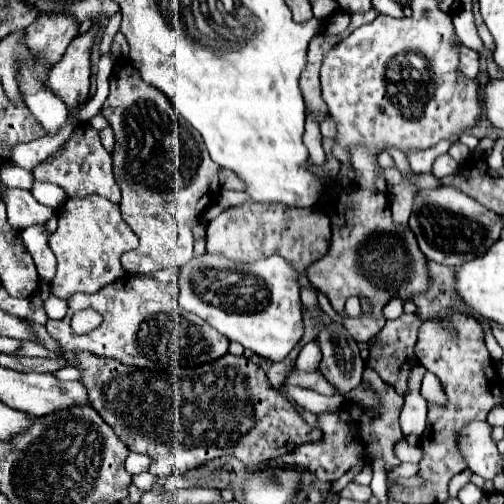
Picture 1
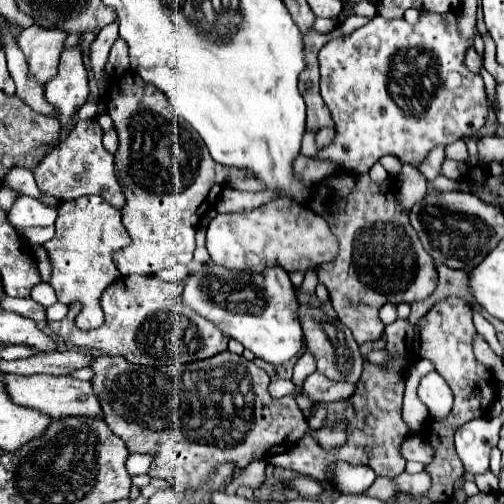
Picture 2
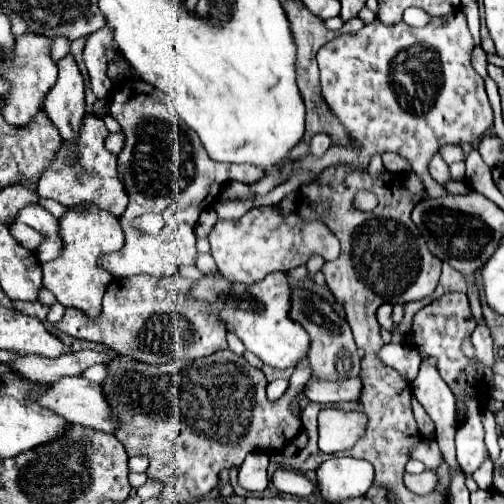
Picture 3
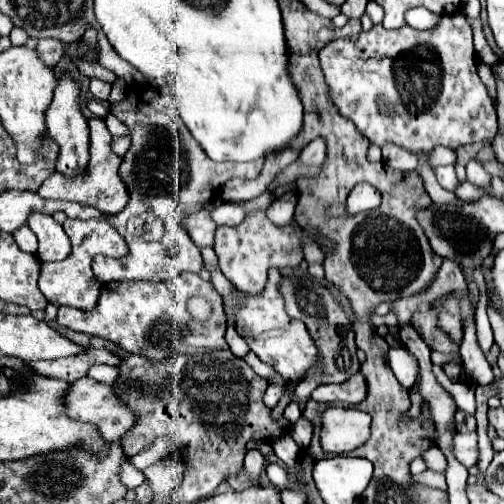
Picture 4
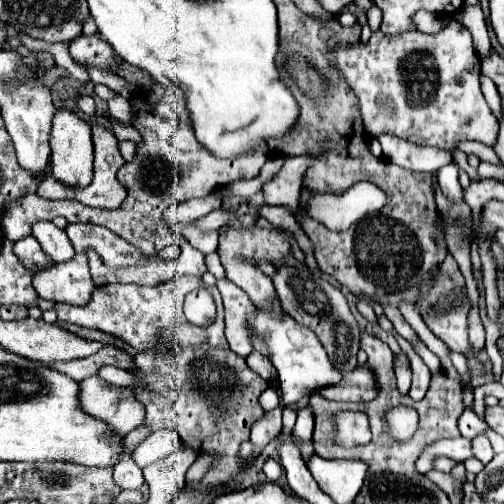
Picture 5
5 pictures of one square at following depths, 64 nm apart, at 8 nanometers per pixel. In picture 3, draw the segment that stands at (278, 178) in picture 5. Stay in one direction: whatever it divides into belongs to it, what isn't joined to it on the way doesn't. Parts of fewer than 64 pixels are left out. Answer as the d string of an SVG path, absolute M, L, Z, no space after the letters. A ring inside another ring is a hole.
M324 132L316 134L316 136L310 140L310 154L314 154L314 156L322 156L324 150L330 148L330 142L332 142L332 140L330 140L328 134L324 134Z

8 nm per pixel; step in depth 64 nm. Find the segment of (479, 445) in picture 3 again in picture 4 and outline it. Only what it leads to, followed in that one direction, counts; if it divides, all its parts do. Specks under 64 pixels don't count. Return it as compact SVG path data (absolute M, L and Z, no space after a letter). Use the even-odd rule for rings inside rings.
M432 364L432 370L438 382L444 384L444 388L452 394L456 406L460 406L462 410L474 414L476 412L476 400L474 400L474 384L466 384L466 382L453 382L445 374L442 366ZM456 432L454 436L454 456L466 468L478 464L478 434L476 432Z

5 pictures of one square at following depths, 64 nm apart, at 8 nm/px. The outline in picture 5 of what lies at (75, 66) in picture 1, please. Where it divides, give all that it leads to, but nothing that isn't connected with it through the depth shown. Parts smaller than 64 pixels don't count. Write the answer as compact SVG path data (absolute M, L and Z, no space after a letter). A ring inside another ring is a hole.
M58 108L52 118L52 176L72 186L86 186L92 180L92 134L90 126L68 108Z

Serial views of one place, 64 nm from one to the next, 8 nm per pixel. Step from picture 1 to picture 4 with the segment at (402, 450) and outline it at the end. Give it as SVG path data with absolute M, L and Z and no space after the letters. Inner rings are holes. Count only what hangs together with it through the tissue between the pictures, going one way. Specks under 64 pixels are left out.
M432 444L432 446L430 446L428 450L424 450L420 456L424 458L424 462L426 462L426 466L428 466L430 470L436 470L436 472L444 472L444 470L446 470L446 458L444 458L444 454L440 452L440 448L438 448L436 444Z

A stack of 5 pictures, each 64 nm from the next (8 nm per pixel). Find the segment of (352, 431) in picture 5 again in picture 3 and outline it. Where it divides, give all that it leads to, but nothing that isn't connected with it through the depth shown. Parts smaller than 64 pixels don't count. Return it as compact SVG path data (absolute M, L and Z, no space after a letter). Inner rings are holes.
M322 410L318 416L318 446L326 454L344 452L354 446L354 442L362 436L366 426L366 416L356 412L342 410Z

